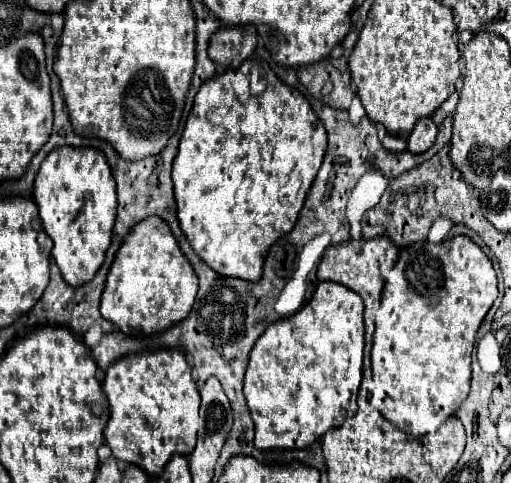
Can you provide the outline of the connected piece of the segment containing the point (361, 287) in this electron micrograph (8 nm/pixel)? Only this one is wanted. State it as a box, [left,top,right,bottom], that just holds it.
[318,238,398,320]

